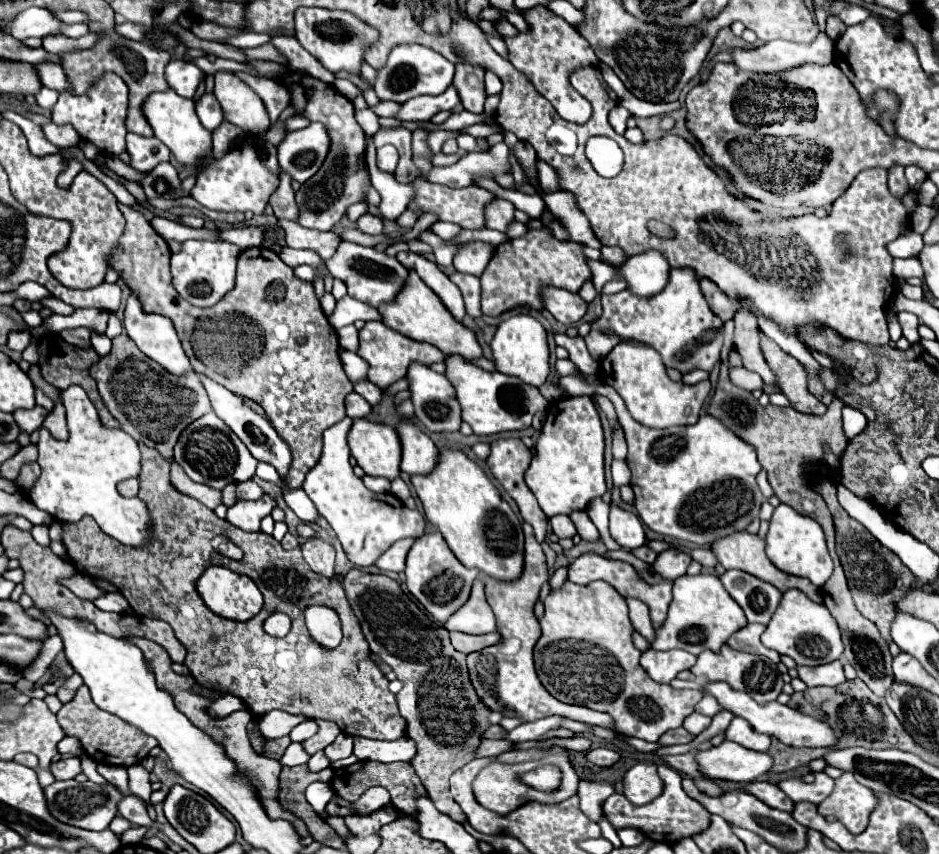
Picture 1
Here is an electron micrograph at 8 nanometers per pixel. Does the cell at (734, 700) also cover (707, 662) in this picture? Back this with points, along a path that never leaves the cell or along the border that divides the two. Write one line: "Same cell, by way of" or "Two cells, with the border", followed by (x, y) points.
Two cells, with the border (704, 683), (728, 683), (732, 689), (744, 691), (744, 693), (751, 695), (752, 699), (755, 699), (759, 704), (777, 701)

